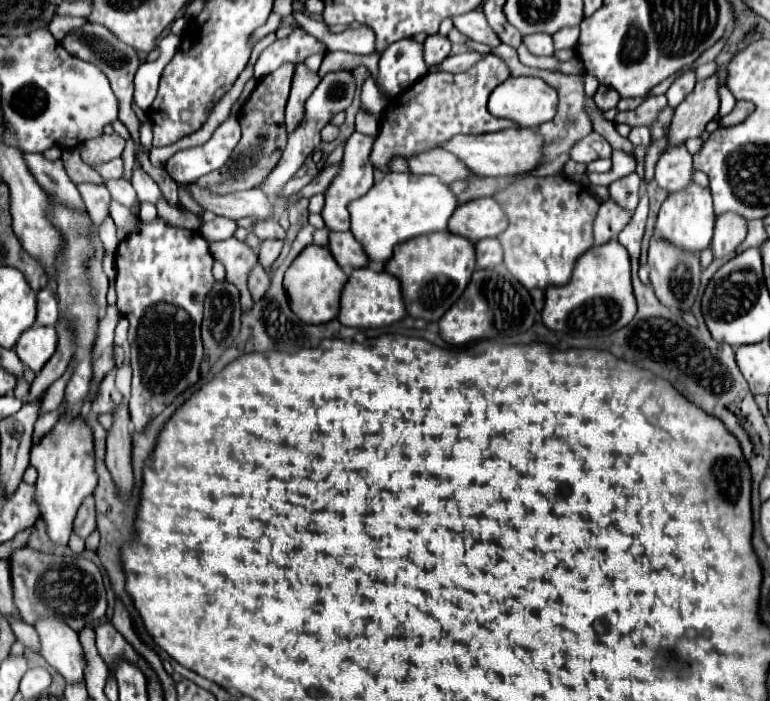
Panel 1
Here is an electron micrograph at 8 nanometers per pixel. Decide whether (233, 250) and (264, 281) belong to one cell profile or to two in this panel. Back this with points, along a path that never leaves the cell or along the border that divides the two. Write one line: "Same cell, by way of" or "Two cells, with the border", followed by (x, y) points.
Two cells, with the border (255, 303), (252, 300), (250, 294), (247, 285), (247, 279), (249, 278), (250, 272), (256, 267), (256, 264), (258, 263)

